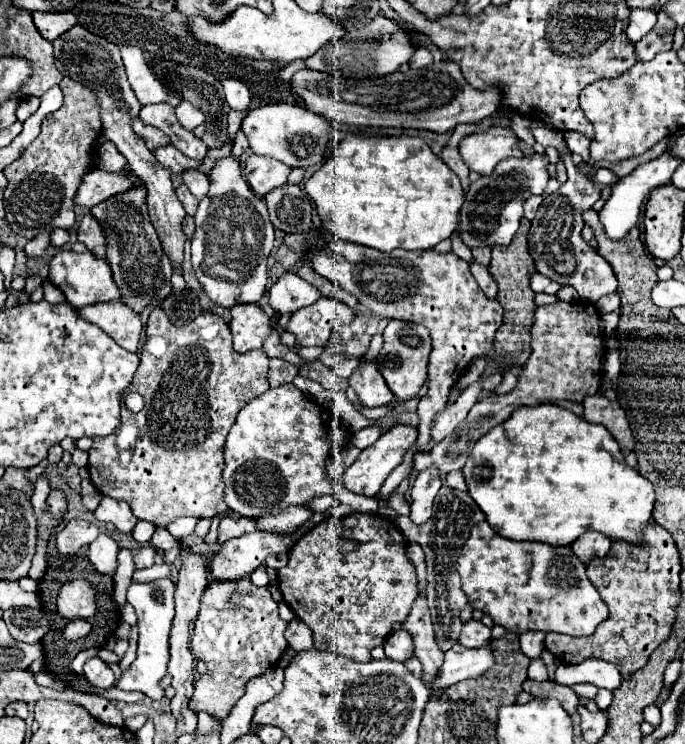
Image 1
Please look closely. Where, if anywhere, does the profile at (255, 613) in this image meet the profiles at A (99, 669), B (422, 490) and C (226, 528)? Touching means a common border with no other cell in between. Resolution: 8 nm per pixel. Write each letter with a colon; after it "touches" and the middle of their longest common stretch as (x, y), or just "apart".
A: apart
B: apart
C: apart

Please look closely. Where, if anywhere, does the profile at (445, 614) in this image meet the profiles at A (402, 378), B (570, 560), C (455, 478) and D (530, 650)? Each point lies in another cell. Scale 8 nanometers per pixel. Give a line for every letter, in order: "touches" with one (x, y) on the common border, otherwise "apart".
A: apart
B: touches (457, 558)
C: touches (454, 488)
D: apart

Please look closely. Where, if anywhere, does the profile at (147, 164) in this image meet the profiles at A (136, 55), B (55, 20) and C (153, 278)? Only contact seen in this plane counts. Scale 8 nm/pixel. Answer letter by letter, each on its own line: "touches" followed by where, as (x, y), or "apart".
A: touches (127, 77)
B: touches (64, 33)
C: touches (155, 228)

